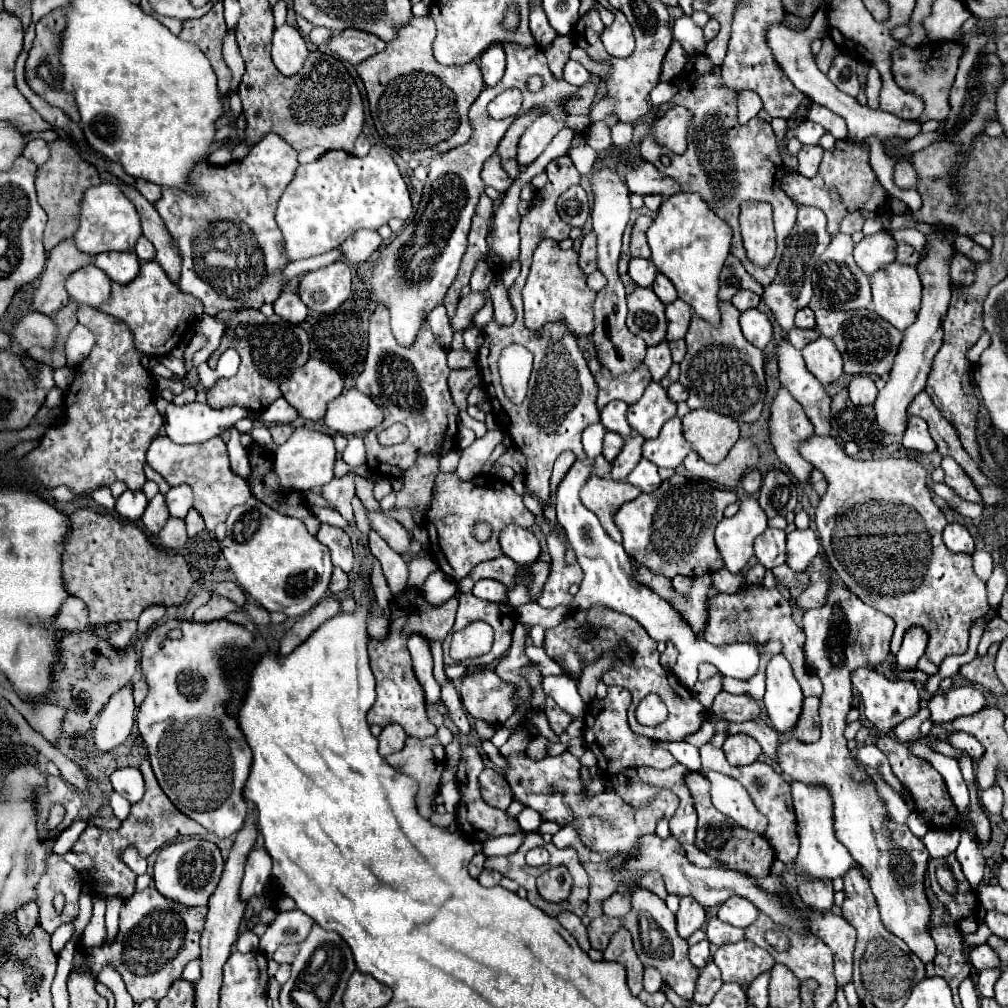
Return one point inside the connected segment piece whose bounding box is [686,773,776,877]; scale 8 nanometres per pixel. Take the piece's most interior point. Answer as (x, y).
(720, 837)

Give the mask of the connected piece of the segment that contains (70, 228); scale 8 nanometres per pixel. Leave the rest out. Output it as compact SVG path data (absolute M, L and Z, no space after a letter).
M58 139L58 141L50 143L50 159L44 165L40 165L38 173L36 173L38 203L48 213L48 225L46 225L46 233L44 233L46 251L50 251L60 241L64 241L66 237L72 237L76 233L76 229L78 229L76 215L80 215L80 201L84 195L84 189L94 187L98 183L102 183L98 171L90 163L80 159L78 151L70 145L70 141Z

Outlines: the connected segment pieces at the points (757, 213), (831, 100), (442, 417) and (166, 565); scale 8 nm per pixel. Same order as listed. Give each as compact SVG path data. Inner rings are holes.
M748 201L742 205L740 231L748 259L758 267L768 267L776 255L772 205Z
M820 7L816 13L814 13L814 19L812 23L808 25L808 29L804 31L792 31L788 29L784 23L774 23L774 25L768 25L768 31L766 31L766 41L768 41L768 47L772 49L774 53L774 59L776 63L782 67L784 75L792 81L792 85L806 93L814 103L818 105L824 105L828 107L830 111L838 113L840 117L844 117L846 125L848 125L848 137L854 139L854 141L862 141L866 139L868 135L876 135L880 141L886 141L888 137L904 137L904 139L912 139L920 133L920 123L916 121L904 121L904 119L898 119L890 113L884 113L884 111L874 111L870 107L862 107L854 97L842 93L818 67L816 67L816 61L814 61L814 55L810 51L810 45L814 39L824 39L826 37L826 29L828 29L828 21L826 21L826 13L824 9Z
M376 303L376 309L370 317L368 327L368 355L364 361L364 371L356 379L356 387L372 397L376 405L384 411L384 421L376 429L368 431L364 435L366 443L366 463L372 473L384 475L384 477L402 477L408 467L414 465L418 455L426 453L448 453L454 443L450 437L458 431L458 407L454 405L450 391L448 391L448 373L450 367L446 363L446 351L440 347L436 337L432 335L426 317L422 319L420 333L410 347L402 347L396 343L392 331L390 331L390 315L386 305ZM392 423L404 423L410 429L410 435L404 443L394 447L384 447L378 443L378 433Z
M88 508L74 511L70 521L72 531L62 555L64 585L70 595L88 605L92 625L138 619L146 607L162 603L164 597L172 597L172 605L182 605L188 599L194 585L188 563L178 553L168 555L154 547L144 529Z

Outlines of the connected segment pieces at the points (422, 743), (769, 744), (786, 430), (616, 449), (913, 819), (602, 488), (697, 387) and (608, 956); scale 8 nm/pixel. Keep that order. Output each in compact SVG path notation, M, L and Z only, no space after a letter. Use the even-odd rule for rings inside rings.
M436 735L424 739L408 737L404 749L388 755L386 761L420 783L420 791L416 797L418 811L422 817L430 817L436 785L444 771L444 747L440 745L440 741L436 741Z
M746 721L746 723L730 723L730 733L746 733L746 735L752 735L762 751L776 763L776 749L780 745L780 735L768 727L766 723L762 721Z
M780 387L772 399L768 429L778 459L792 471L798 481L808 485L812 465L800 457L798 443L810 437L810 433L814 435L814 427L808 421L802 405L784 387Z
M608 431L606 437L604 437L604 451L602 451L602 455L612 463L616 459L616 455L622 451L622 447L624 447L624 437L620 437L618 433Z
M912 811L910 813L910 819L908 819L908 829L916 835L916 837L924 837L926 835L926 831L928 831L928 825L926 825L926 821L922 819L922 815L918 813L918 811Z
M592 475L586 485L580 491L580 499L584 503L584 507L588 507L594 515L598 515L604 531L618 543L622 543L622 533L620 529L614 525L614 515L616 511L636 499L642 491L634 485L630 485L628 481L614 481L614 479L602 479Z
M720 301L720 325L708 325L704 319L692 315L686 333L688 353L680 363L680 383L690 393L690 409L712 409L726 413L740 423L752 423L760 417L766 397L766 377L762 351L748 343L740 331L740 311L730 301Z
M620 929L612 939L610 945L604 951L604 961L616 961L626 967L628 973L628 987L632 995L638 995L642 987L642 971L644 967L640 965L640 959L632 947L632 937L626 929Z

